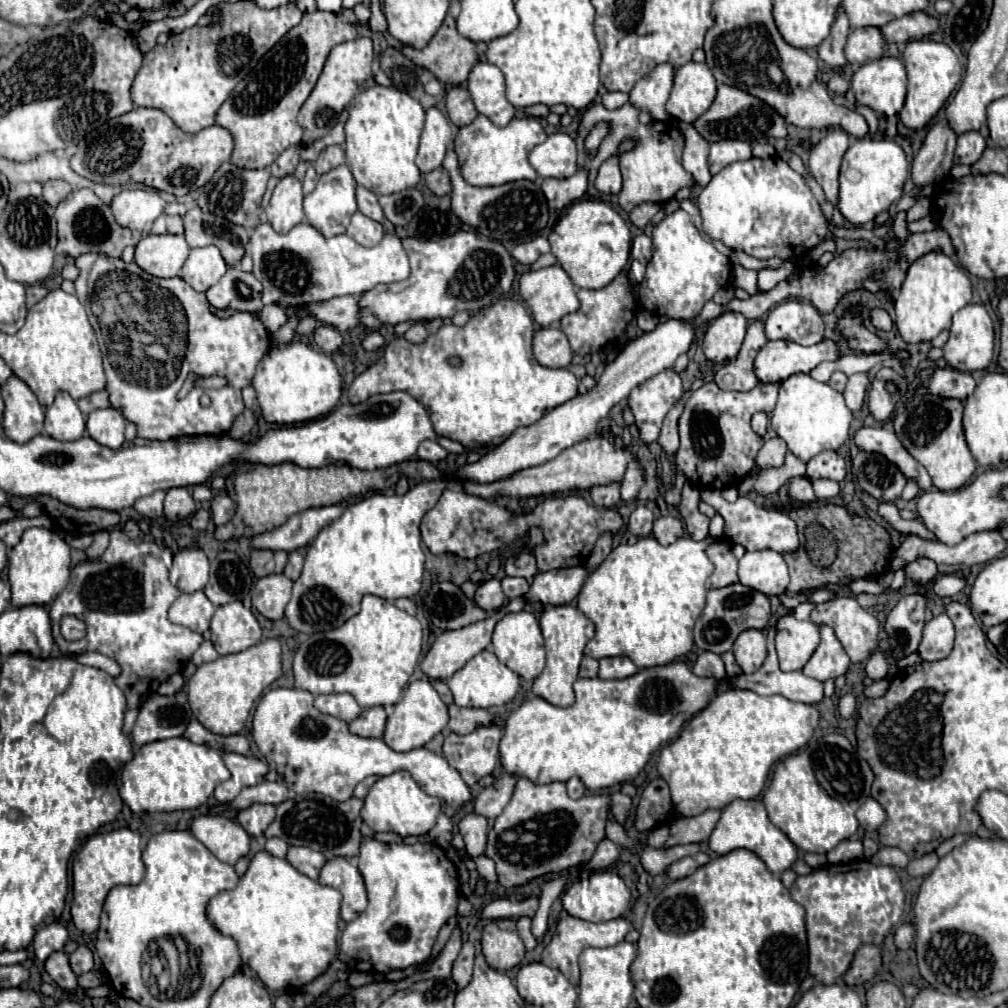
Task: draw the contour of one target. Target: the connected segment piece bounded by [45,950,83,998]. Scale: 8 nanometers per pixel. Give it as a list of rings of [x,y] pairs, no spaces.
[[[61,950],[61,952],[53,952],[47,960],[45,960],[45,970],[47,974],[63,988],[67,990],[75,990],[79,998],[83,998],[83,990],[79,988],[77,984],[77,976],[71,972],[69,968],[69,960],[67,960],[67,954]]]

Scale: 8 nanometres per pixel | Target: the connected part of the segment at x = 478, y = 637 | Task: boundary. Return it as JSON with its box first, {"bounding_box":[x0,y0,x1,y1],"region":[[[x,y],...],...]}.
{"bounding_box":[421,598,525,680],"region":[[[515,598],[515,600],[509,600],[507,606],[499,608],[495,614],[491,614],[487,620],[481,620],[481,622],[475,622],[475,624],[469,624],[469,626],[463,626],[459,630],[447,630],[443,632],[441,636],[435,638],[435,642],[431,644],[425,660],[421,662],[421,670],[433,678],[433,680],[447,680],[451,678],[459,668],[463,668],[475,654],[479,654],[481,650],[489,648],[491,646],[491,634],[493,634],[493,626],[505,616],[505,614],[511,614],[511,612],[521,612],[525,608],[525,598]]]}

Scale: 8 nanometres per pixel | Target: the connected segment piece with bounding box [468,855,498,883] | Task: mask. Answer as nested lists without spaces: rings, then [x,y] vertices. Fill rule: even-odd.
[[[468,855],[468,857],[475,862],[476,869],[482,877],[486,878],[486,880],[489,882],[497,883],[498,878],[493,860],[486,857],[485,855],[475,858]]]

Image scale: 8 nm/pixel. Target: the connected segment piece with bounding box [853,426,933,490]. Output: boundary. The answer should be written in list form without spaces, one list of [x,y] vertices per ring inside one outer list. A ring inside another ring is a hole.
[[[863,426],[855,432],[853,440],[855,440],[857,448],[861,448],[865,452],[879,452],[879,454],[887,456],[887,460],[897,464],[899,470],[907,478],[915,478],[917,484],[921,486],[921,490],[931,490],[933,488],[927,470],[901,446],[895,432],[889,432],[885,428],[875,428],[875,426],[873,428]]]

